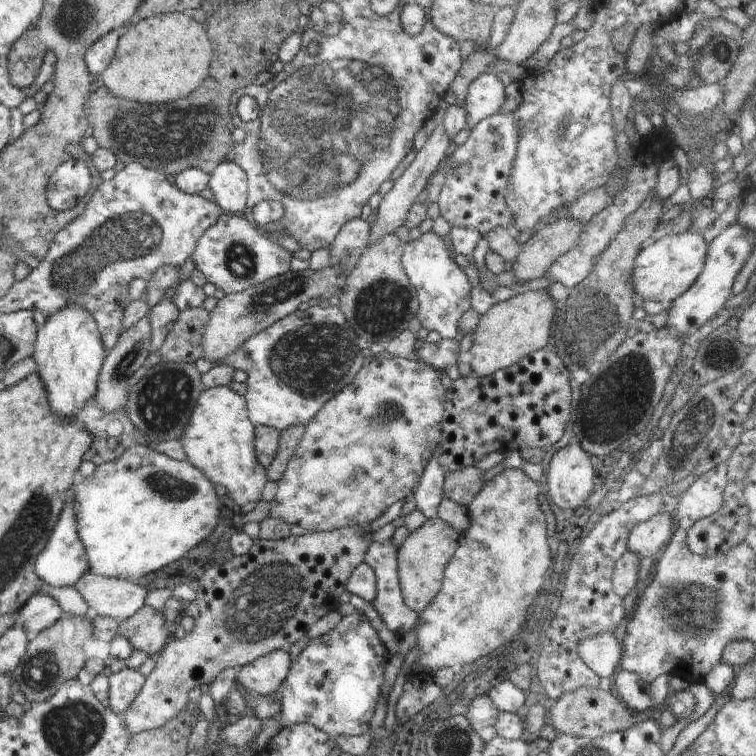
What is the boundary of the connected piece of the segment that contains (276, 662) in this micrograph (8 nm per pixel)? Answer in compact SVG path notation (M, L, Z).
M278 649L240 667L237 680L246 688L260 695L279 690L294 660L289 652Z

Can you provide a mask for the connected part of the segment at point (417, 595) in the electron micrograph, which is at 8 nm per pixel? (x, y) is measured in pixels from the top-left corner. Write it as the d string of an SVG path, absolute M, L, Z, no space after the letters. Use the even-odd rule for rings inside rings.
M429 518L418 528L410 533L398 549L398 574L404 604L420 613L433 602L434 597L442 588L443 574L446 565L458 548L460 535L441 518Z

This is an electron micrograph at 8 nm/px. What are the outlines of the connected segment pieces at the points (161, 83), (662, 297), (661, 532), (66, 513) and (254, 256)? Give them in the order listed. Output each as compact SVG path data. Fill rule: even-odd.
M174 12L139 20L132 30L126 28L113 61L100 74L114 96L139 103L169 103L202 86L214 54L205 26L185 12Z
M690 229L666 235L650 246L640 249L632 270L632 288L635 295L640 296L643 301L654 300L662 301L665 305L671 304L696 282L707 254L707 244L703 236Z
M656 514L654 518L637 524L628 537L627 549L641 557L655 558L658 550L670 540L675 527L675 520L669 514Z
M68 500L66 506L60 513L60 518L52 530L52 536L48 540L48 546L40 552L34 564L34 572L42 582L50 586L72 587L76 581L86 572L90 571L90 564L86 558L86 550L78 533L78 522L76 522L76 512L74 512L74 502Z
M222 213L220 218L198 239L191 256L207 282L212 282L225 294L244 292L249 286L266 282L291 270L291 252L260 234L247 213L239 216Z

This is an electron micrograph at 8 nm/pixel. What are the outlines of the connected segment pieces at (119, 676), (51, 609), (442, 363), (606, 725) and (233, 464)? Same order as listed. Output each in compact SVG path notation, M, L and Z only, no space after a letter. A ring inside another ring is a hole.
M124 667L109 677L109 708L114 714L122 715L132 701L138 696L145 681L138 670Z
M32 595L19 610L19 623L24 627L28 640L36 638L42 630L50 628L63 613L58 602L50 595Z
M443 339L436 343L426 343L416 350L413 357L432 366L437 371L444 372L448 366L457 364L459 342L455 339Z
M580 687L576 690L562 693L560 698L558 698L556 703L551 707L550 717L548 717L548 719L558 734L570 734L576 737L589 738L590 740L602 738L602 736L612 734L612 732L628 730L628 728L634 724L633 716L623 701L619 697L613 696L610 691L605 691L598 687L594 689Z
M228 386L205 388L202 391L192 412L190 422L180 438L182 448L186 452L186 461L198 468L212 484L225 486L228 490L226 497L240 507L248 502L258 503L267 482L266 469L262 468L256 460L255 440L255 425L248 418L246 399L230 390Z

